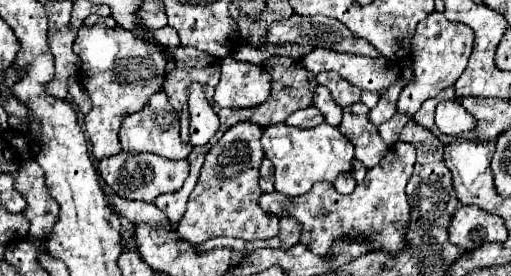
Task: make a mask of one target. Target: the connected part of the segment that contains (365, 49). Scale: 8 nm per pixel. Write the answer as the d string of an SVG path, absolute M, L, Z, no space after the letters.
M289 16L287 20L279 20L273 22L267 30L267 44L287 44L287 42L295 42L295 44L309 44L313 48L329 48L329 50L337 50L337 52L349 52L349 54L363 54L363 56L371 56L377 58L381 56L367 40L357 38L355 34L349 32L349 28L345 28L341 22L331 20L327 16Z

